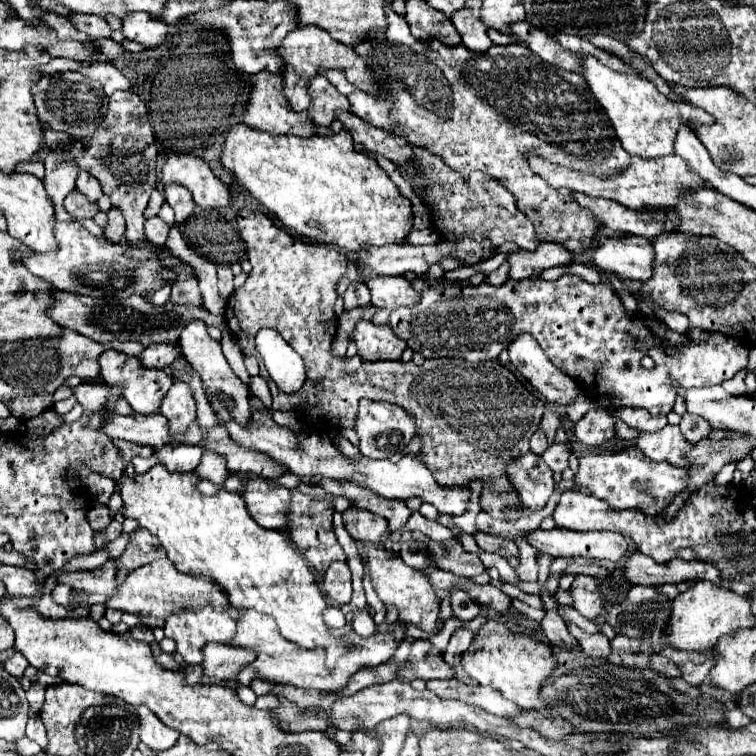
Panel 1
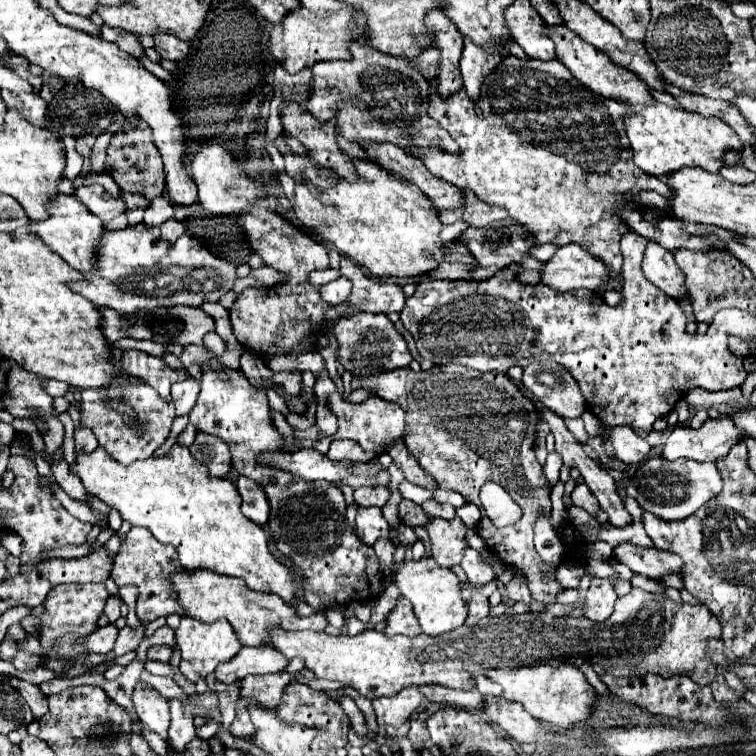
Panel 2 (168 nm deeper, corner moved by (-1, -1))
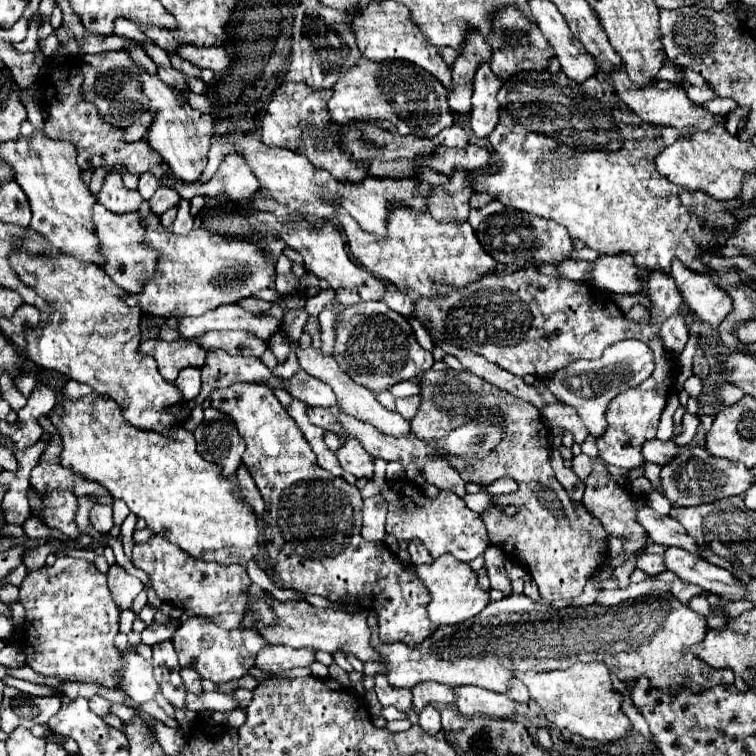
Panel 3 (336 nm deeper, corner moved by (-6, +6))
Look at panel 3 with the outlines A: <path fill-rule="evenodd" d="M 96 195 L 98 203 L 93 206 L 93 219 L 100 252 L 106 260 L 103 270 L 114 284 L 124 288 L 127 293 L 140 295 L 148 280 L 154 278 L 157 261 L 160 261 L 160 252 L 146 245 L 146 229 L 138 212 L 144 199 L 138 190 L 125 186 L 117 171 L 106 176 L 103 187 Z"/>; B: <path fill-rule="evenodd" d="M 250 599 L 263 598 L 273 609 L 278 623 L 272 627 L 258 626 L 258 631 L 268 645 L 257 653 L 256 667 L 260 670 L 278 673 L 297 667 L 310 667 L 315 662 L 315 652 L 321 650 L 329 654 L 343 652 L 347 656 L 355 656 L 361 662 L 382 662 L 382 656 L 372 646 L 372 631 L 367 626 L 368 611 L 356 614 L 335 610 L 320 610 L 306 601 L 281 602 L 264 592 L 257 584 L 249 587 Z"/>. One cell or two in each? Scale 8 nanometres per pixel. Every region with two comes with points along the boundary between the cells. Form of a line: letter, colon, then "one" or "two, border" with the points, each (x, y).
A: two, border (98, 203), (100, 202), (107, 209), (118, 214), (128, 211), (137, 212)
B: two, border (268, 645), (309, 646), (316, 650)

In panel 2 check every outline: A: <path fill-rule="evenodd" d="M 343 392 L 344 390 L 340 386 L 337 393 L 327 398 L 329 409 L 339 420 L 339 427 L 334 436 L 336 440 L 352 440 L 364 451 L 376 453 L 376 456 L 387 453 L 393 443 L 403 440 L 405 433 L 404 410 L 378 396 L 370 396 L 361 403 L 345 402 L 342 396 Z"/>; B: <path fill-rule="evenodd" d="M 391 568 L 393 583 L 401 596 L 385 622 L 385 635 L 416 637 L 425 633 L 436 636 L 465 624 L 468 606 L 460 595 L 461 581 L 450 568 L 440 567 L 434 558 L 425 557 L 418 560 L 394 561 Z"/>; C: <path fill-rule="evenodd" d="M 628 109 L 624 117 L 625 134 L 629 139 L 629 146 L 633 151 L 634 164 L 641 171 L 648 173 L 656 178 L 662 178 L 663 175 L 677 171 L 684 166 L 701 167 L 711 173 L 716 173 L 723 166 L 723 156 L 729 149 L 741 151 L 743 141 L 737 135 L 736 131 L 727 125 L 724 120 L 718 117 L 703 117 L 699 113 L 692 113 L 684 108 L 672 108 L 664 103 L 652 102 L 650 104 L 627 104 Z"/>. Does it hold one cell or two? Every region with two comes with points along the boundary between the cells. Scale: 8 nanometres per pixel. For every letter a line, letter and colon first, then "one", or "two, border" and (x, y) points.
A: one
B: two, border (400, 596), (403, 596), (411, 605), (422, 632)
C: one

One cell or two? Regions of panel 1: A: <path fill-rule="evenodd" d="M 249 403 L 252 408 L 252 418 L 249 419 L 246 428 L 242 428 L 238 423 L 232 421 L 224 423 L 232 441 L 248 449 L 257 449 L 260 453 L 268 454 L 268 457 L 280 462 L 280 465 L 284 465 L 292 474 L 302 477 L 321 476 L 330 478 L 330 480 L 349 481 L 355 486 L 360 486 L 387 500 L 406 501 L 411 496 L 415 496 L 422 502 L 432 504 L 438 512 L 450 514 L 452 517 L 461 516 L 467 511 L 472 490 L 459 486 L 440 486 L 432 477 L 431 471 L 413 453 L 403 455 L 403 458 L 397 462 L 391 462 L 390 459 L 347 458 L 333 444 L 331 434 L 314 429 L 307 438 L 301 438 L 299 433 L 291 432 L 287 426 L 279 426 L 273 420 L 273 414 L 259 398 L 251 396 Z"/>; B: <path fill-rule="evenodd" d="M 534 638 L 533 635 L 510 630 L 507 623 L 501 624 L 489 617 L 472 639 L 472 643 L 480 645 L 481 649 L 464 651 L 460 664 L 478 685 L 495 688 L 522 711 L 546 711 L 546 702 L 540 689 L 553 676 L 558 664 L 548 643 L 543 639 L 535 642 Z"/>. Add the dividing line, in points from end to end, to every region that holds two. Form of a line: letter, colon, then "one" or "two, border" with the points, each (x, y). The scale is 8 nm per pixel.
A: one
B: one

